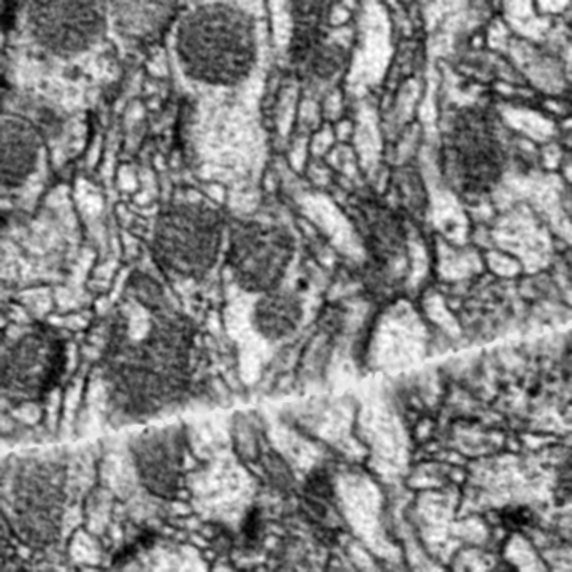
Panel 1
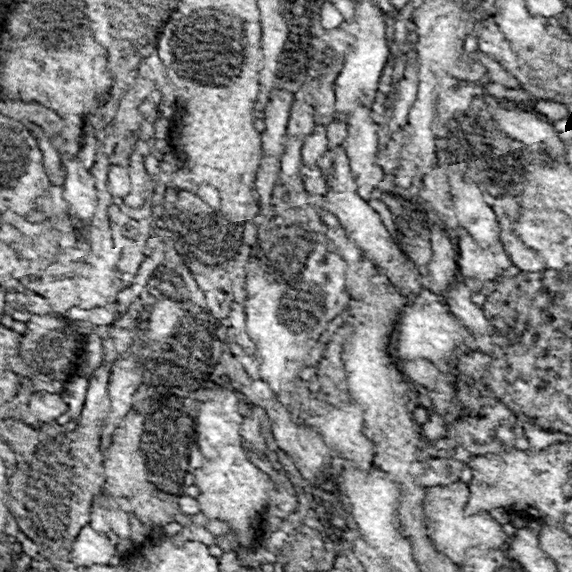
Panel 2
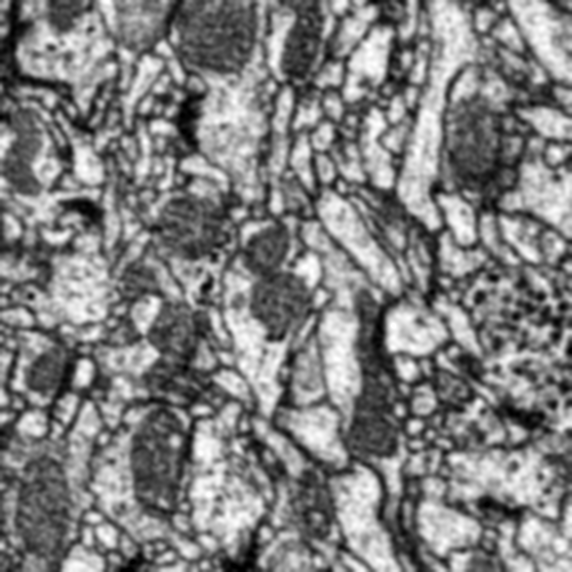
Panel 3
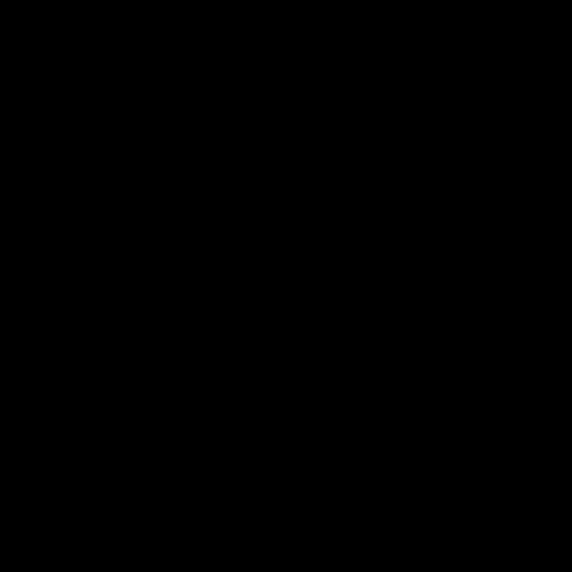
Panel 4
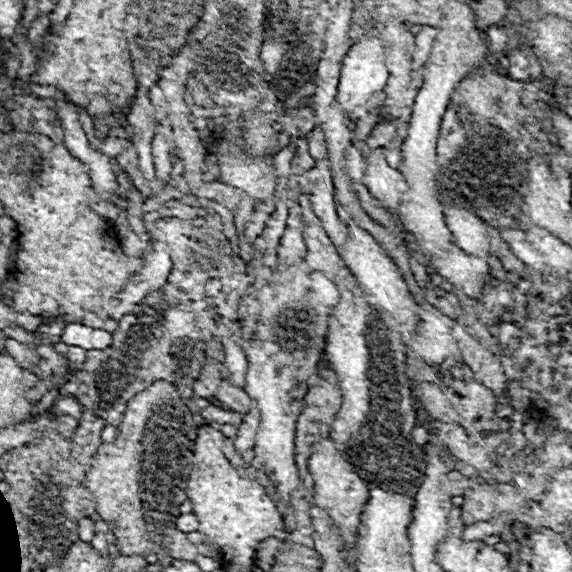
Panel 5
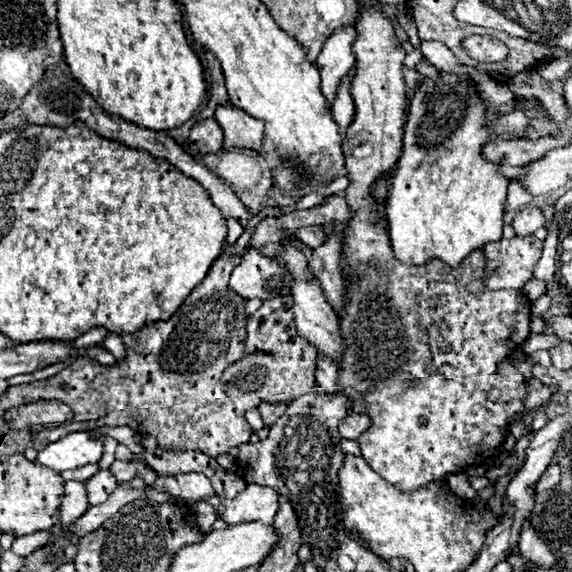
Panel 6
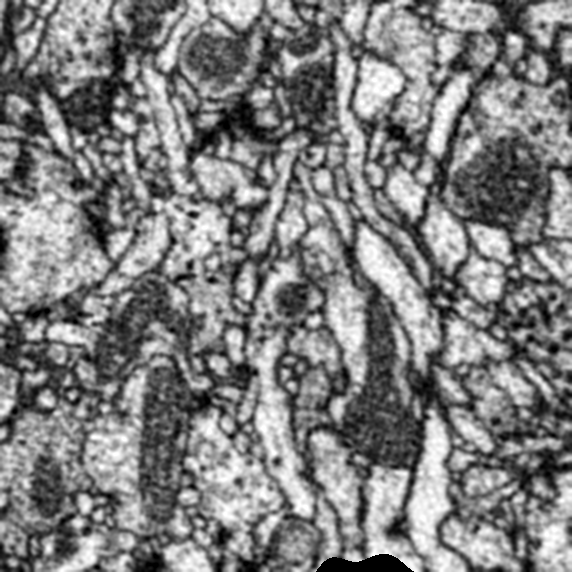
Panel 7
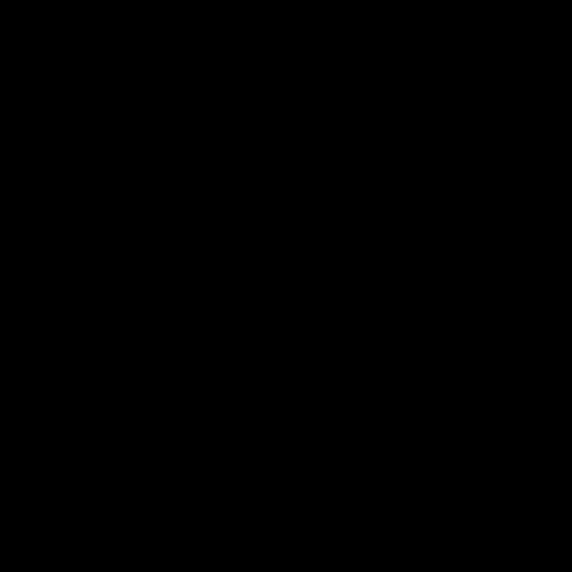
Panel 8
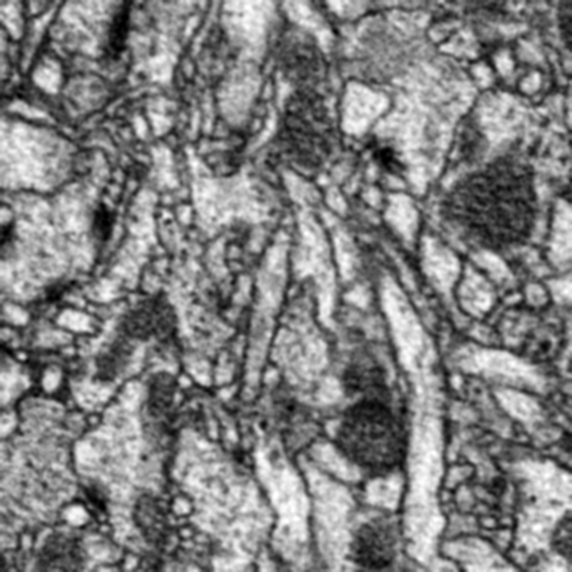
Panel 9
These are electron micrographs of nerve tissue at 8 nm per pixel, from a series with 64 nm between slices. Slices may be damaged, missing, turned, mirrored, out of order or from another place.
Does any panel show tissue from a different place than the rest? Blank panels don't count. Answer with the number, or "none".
6

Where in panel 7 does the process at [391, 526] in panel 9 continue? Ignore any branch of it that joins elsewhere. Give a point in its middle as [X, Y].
[332, 469]

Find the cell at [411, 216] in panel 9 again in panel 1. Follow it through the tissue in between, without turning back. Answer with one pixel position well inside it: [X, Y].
[366, 115]

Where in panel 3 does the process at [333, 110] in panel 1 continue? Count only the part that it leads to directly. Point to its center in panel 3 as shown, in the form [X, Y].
[332, 74]

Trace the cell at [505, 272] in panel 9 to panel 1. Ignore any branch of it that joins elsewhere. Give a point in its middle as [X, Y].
[446, 212]

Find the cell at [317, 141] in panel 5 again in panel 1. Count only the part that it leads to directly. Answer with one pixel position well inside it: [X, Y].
[324, 138]

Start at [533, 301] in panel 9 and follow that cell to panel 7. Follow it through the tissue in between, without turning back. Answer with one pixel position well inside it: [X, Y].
[529, 268]

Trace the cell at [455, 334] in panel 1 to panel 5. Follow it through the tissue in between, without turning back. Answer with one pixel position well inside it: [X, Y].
[487, 366]

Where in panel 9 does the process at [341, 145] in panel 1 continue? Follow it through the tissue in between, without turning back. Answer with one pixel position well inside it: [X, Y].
[372, 195]

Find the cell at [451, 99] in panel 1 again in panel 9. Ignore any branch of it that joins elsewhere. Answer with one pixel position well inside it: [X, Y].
[511, 158]

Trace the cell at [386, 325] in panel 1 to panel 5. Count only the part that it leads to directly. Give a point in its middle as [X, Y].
[434, 344]

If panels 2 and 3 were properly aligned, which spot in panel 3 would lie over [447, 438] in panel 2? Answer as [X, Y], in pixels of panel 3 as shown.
[424, 432]

